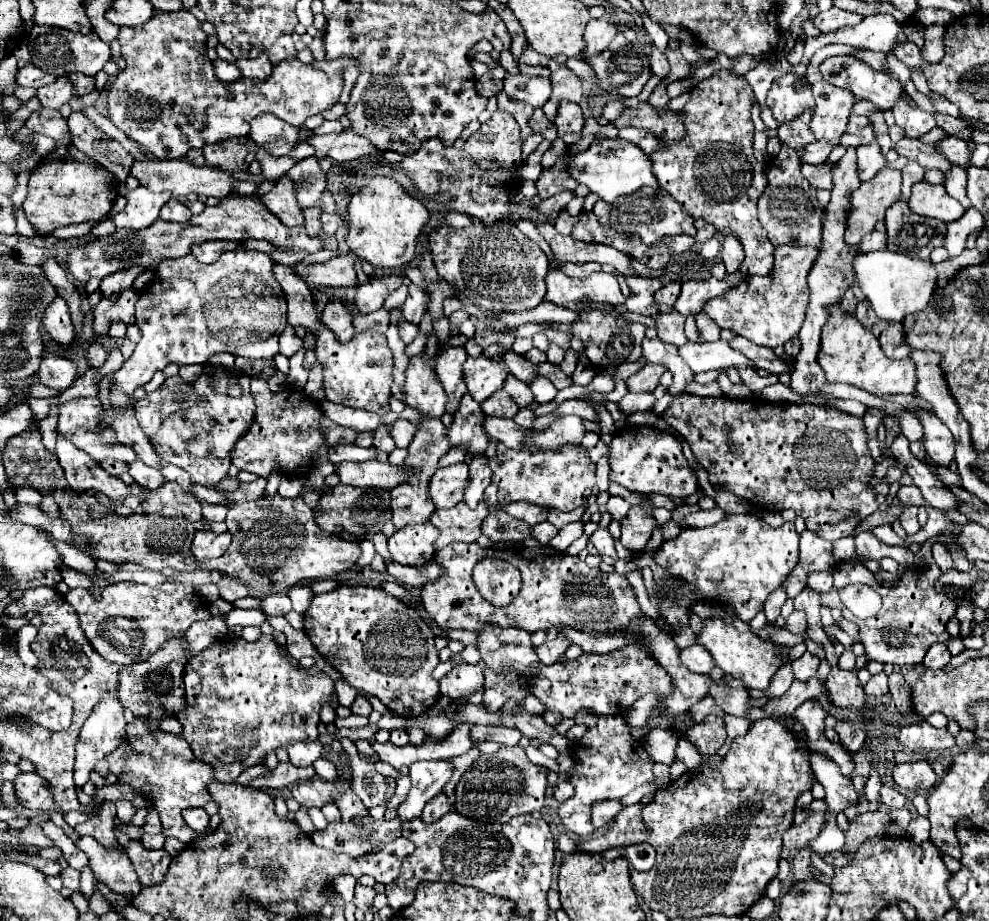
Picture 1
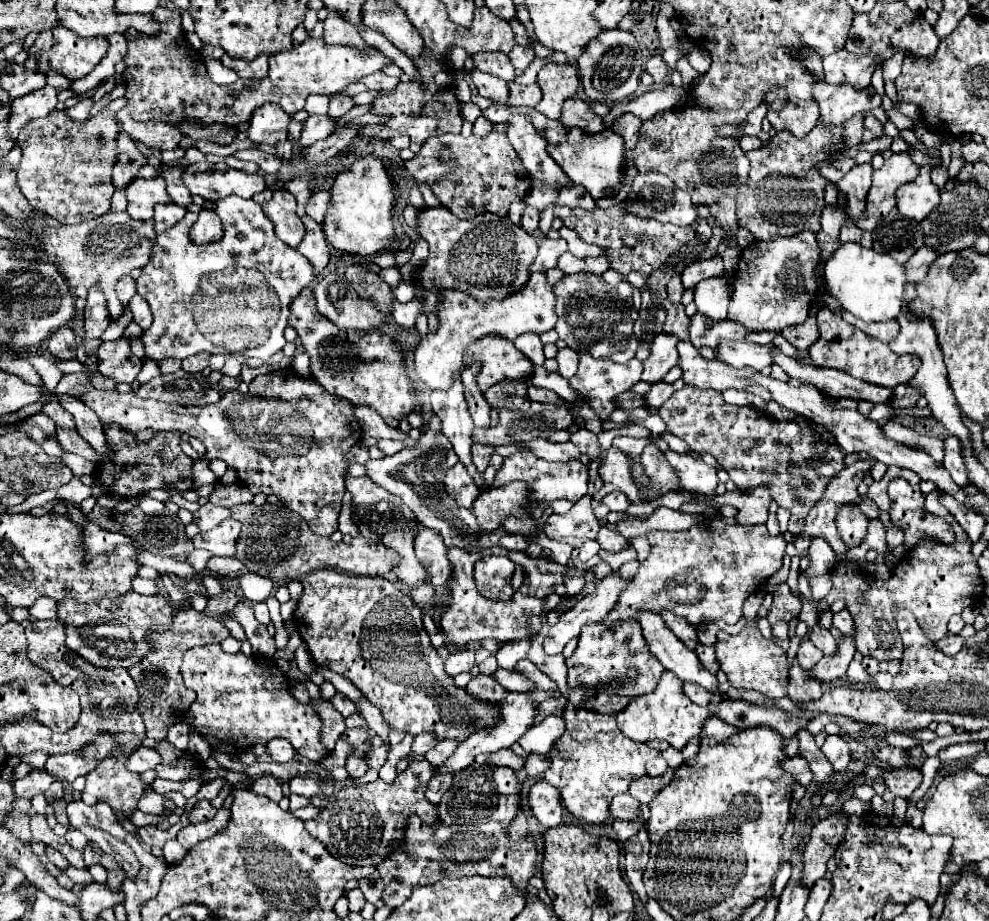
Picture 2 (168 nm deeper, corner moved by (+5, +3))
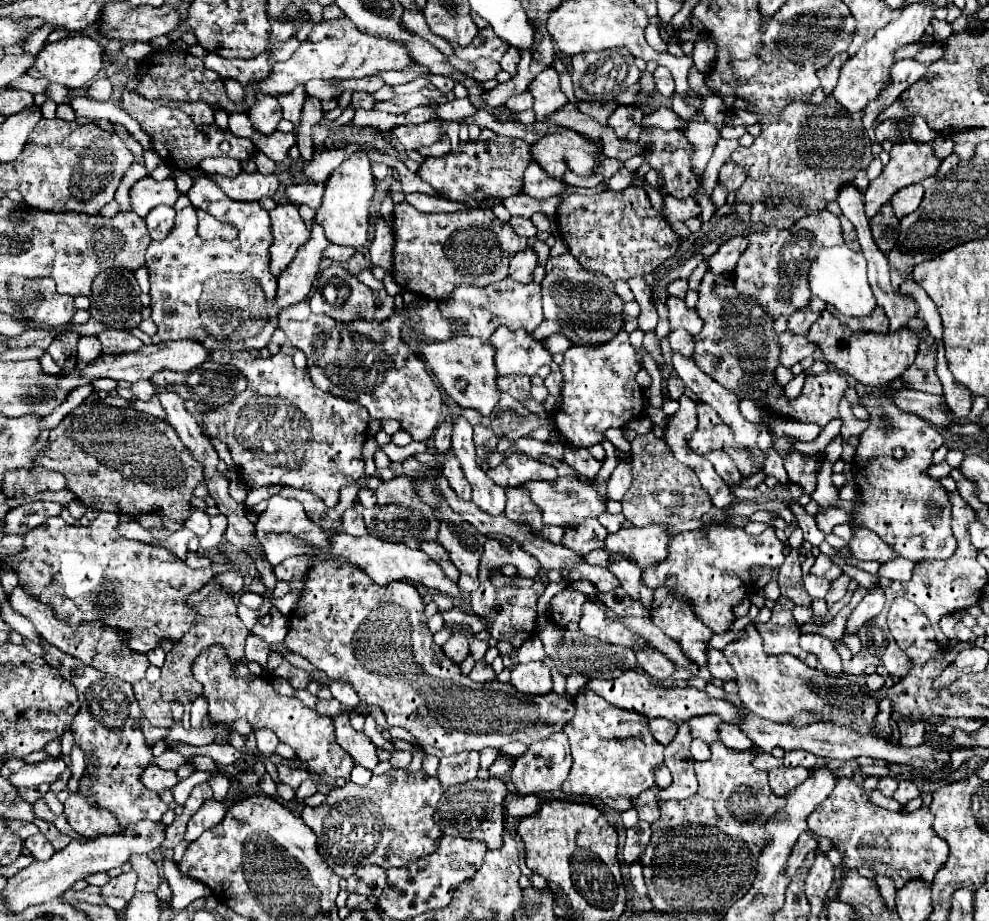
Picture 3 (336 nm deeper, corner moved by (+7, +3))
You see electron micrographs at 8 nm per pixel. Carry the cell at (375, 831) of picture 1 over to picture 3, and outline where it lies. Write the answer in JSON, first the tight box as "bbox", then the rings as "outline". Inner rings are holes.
{"bbox":[300,769,444,879],"outline":[[[390,769],[384,775],[374,775],[368,785],[356,785],[356,783],[346,783],[340,789],[332,789],[326,795],[326,801],[318,807],[304,807],[300,817],[304,823],[316,833],[318,837],[318,853],[324,857],[324,861],[332,867],[332,871],[348,879],[356,867],[360,865],[370,865],[376,863],[382,869],[390,867],[404,867],[408,863],[414,863],[416,859],[430,855],[436,851],[436,843],[440,843],[442,831],[434,823],[434,809],[436,803],[440,801],[444,789],[438,779],[426,777],[422,773],[418,775],[408,775],[404,769]]]}

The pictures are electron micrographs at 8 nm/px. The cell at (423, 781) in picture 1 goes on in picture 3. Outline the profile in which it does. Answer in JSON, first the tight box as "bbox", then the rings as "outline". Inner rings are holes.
{"bbox":[510,661,552,695],"outline":[[[542,661],[518,665],[512,669],[510,683],[522,693],[542,695],[542,693],[552,691],[552,671]]]}

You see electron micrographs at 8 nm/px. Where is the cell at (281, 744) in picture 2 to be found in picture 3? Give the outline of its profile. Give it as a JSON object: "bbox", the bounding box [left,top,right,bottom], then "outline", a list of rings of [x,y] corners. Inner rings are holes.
{"bbox":[254,729,280,755],"outline":[[[254,729],[254,737],[256,737],[256,741],[258,741],[260,753],[264,753],[264,755],[272,755],[274,749],[278,747],[278,743],[280,743],[280,741],[276,739],[274,731],[268,731],[268,729]]]}

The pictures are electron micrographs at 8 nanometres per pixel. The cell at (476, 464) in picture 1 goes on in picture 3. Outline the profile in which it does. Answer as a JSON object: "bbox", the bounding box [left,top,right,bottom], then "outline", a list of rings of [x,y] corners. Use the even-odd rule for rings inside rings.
{"bbox":[474,423,498,447],"outline":[[[478,423],[474,425],[474,443],[476,445],[486,445],[486,447],[496,447],[498,445],[498,437],[492,435],[492,429]]]}

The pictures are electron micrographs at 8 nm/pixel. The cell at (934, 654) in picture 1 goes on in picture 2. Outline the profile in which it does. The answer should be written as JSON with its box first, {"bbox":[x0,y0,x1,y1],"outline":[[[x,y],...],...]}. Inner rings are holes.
{"bbox":[934,633,964,655],"outline":[[[950,633],[950,635],[946,635],[944,639],[936,641],[934,645],[938,645],[940,651],[944,651],[944,655],[956,655],[956,653],[962,649],[964,639],[958,637],[958,635],[952,635],[952,633]]]}

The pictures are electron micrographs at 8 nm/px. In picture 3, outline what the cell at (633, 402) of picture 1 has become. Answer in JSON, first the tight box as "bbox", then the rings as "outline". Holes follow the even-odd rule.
{"bbox":[668,377,686,401],"outline":[[[670,377],[670,379],[668,379],[668,391],[670,391],[670,397],[678,401],[678,399],[684,395],[684,391],[686,391],[684,381],[682,381],[680,377]]]}

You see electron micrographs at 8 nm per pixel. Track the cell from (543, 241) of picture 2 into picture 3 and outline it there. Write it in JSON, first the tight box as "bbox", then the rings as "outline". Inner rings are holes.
{"bbox":[508,249,536,283],"outline":[[[532,249],[520,251],[510,259],[510,269],[508,269],[508,277],[520,283],[530,283],[532,281],[532,271],[536,267],[536,253]]]}

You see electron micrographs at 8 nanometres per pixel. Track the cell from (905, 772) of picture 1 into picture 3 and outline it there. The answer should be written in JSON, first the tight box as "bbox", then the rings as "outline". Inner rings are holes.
{"bbox":[892,781,920,805],"outline":[[[900,781],[898,791],[896,791],[892,797],[894,797],[900,805],[906,805],[906,803],[910,803],[912,799],[920,797],[920,791],[918,791],[918,787],[916,787],[912,781]]]}

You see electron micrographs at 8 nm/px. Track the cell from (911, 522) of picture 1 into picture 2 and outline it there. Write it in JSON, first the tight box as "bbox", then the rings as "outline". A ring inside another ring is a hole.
{"bbox":[888,479,954,549],"outline":[[[892,479],[888,485],[888,495],[892,501],[890,517],[900,529],[904,529],[906,549],[912,549],[922,535],[942,543],[954,543],[952,527],[942,517],[922,511],[924,495],[918,487],[912,487],[906,479]]]}

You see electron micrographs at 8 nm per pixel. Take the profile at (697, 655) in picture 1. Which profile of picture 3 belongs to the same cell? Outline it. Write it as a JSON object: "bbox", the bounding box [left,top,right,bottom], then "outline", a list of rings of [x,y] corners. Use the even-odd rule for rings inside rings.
{"bbox":[708,649,736,681],"outline":[[[718,649],[708,651],[708,671],[720,679],[720,681],[734,681],[736,673],[732,671],[732,665],[726,661],[724,653]]]}

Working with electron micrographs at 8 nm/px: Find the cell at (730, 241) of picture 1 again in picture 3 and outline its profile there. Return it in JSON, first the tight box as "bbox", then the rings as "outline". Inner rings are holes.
{"bbox":[720,161,748,191],"outline":[[[728,161],[722,169],[720,169],[720,181],[728,187],[728,191],[734,191],[734,189],[740,189],[740,185],[744,183],[748,171],[732,161]]]}

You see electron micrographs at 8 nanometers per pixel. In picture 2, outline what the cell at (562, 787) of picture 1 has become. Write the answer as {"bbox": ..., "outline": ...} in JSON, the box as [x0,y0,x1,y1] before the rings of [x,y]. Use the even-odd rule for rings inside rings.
{"bbox":[530,779,562,829],"outline":[[[545,779],[532,785],[530,789],[530,807],[536,819],[546,827],[554,829],[560,827],[562,821],[562,805],[560,805],[560,793],[554,785],[550,785]]]}

